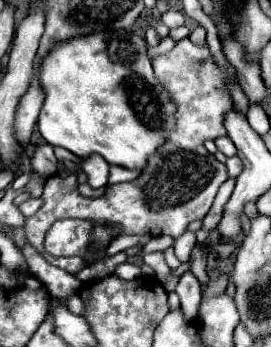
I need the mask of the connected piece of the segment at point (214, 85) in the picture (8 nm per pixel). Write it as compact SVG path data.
M189 38L179 40L169 54L155 56L151 60L151 66L159 82L165 86L165 90L171 94L173 102L177 104L175 132L169 136L165 146L161 146L159 152L155 152L149 158L149 164L139 174L139 178L135 178L133 182L107 186L107 192L101 198L81 196L77 190L75 174L67 178L51 176L43 188L41 210L25 220L27 240L39 254L47 254L43 250L45 232L51 228L55 220L61 218L91 220L95 224L93 244L107 246L115 238L113 232L103 226L107 222L119 224L121 226L119 234L161 236L167 232L167 236L179 238L187 230L189 222L201 220L209 212L219 186L227 180L225 164L217 162L215 156L209 154L203 146L205 140L213 140L217 136L227 134L225 114L233 108L233 104L229 94L223 90L225 72L217 68L207 46L203 48L195 46Z

